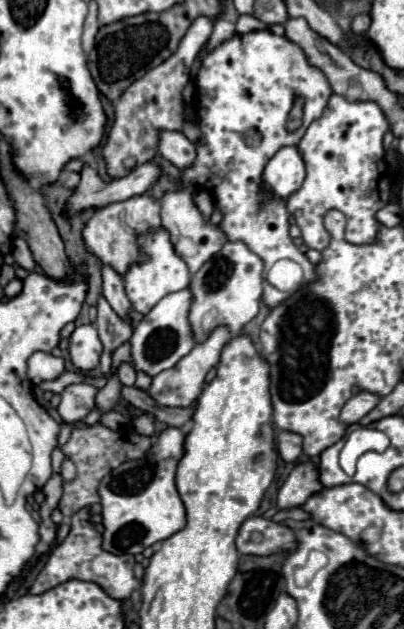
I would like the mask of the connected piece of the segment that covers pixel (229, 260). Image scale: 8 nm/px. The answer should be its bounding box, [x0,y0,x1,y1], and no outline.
[189,242,263,344]

